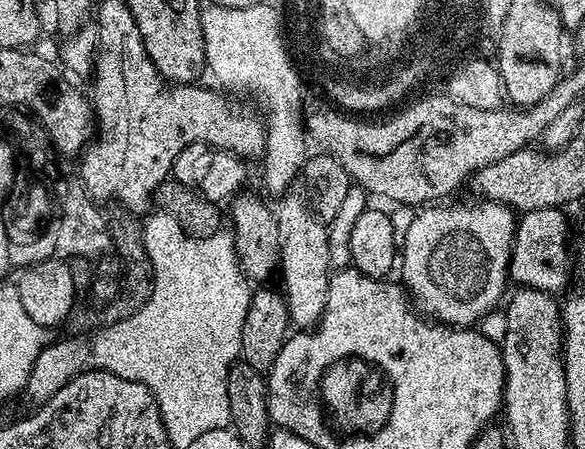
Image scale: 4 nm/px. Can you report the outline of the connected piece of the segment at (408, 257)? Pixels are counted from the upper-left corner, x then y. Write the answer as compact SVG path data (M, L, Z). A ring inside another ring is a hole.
M473 202L477 203L457 203L454 207L429 205L418 210L399 247L399 279L416 310L436 322L466 329L480 324L481 318L490 311L498 310L506 294L505 283L510 282L509 255L513 252L513 235L517 231L513 208L504 203Z

